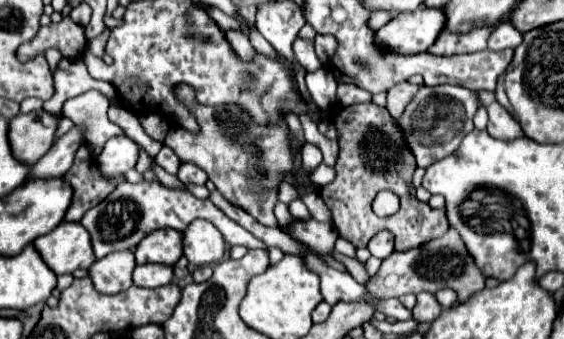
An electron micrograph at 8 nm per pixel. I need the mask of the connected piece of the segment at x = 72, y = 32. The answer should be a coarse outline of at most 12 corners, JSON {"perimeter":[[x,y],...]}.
{"perimeter":[[63,17],[41,27],[17,49],[29,59],[57,49],[81,59],[87,45],[85,29]]}

